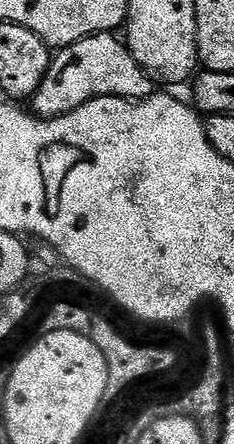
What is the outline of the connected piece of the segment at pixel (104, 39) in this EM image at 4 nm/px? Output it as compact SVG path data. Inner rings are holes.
M113 33L93 34L71 46L61 47L53 55L50 71L32 99L33 113L39 118L59 118L93 98L133 98L141 100L155 93L156 83L133 64L122 66L122 58L114 54ZM34 105L34 106L33 106Z

